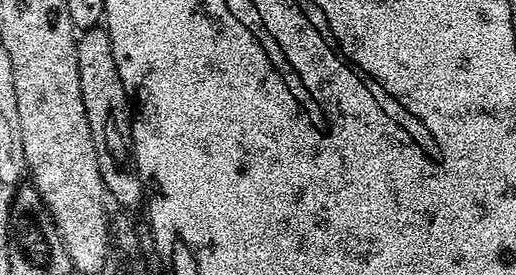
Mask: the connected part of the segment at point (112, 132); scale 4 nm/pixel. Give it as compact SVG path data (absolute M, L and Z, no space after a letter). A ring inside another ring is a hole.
M95 26L79 31L76 39L78 45L76 46L76 62L78 63L78 69L80 70L80 94L84 98L84 114L88 114L88 130L92 130L92 142L96 146L96 158L100 162L100 178L102 183L106 185L106 191L111 201L119 200L119 205L130 206L126 204L138 204L143 203L144 200L144 185L142 177L138 175L138 169L134 162L134 129L132 127L132 101L130 96L124 90L124 82L120 82L120 70L116 70L116 54L112 54L112 38L106 32L105 27Z

